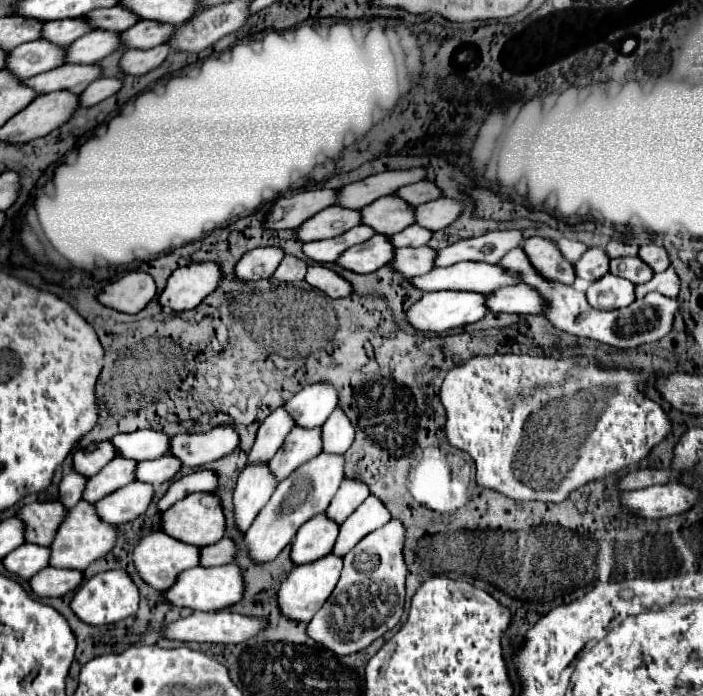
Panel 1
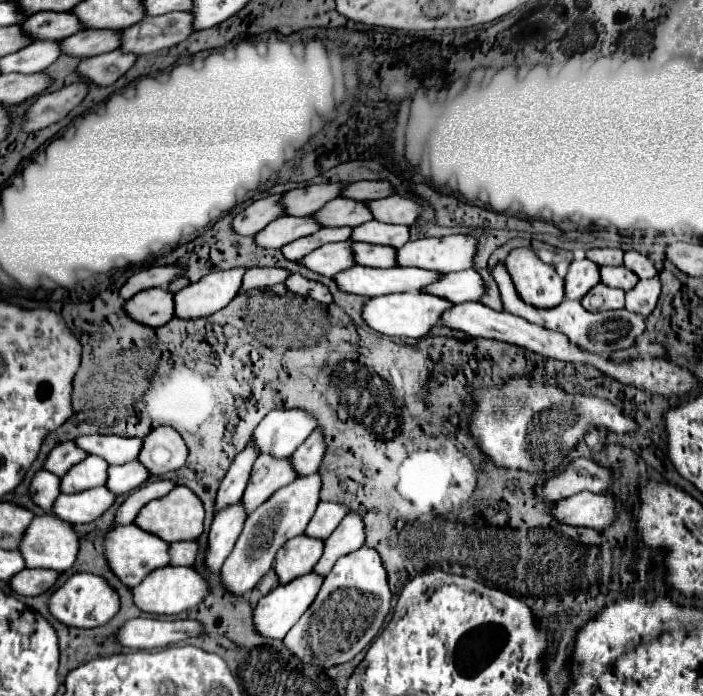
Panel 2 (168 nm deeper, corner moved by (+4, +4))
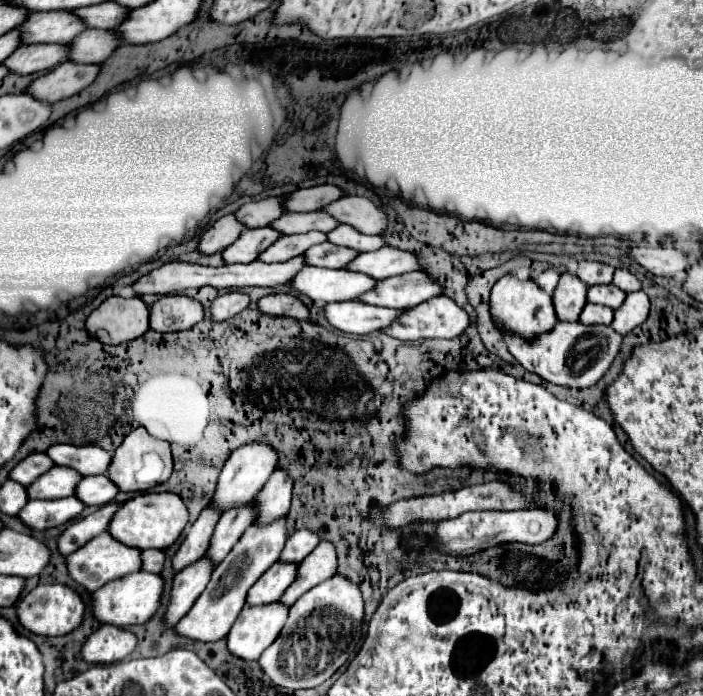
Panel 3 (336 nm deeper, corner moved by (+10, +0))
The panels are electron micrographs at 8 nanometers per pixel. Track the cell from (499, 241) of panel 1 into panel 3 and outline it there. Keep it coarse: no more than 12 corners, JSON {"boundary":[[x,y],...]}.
{"boundary":[[387,245],[347,269],[375,279],[421,271],[415,253]]}

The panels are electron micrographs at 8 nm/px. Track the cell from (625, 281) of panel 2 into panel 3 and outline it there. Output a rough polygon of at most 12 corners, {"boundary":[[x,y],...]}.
{"boundary":[[593,285],[587,301],[617,309],[625,293],[617,285]]}

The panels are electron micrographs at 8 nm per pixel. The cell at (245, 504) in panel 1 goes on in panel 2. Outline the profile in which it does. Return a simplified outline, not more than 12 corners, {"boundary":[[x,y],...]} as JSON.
{"boundary":[[241,503],[213,519],[205,569],[217,575],[247,517]]}

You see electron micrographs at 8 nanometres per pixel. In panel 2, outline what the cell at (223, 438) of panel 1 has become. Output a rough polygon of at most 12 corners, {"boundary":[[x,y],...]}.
{"boundary":[[171,427],[143,439],[137,461],[151,477],[181,469],[187,445]]}

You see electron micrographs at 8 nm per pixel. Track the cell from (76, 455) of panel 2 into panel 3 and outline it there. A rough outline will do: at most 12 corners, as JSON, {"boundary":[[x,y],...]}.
{"boundary":[[31,453],[13,471],[11,479],[31,485],[53,469],[47,453]]}

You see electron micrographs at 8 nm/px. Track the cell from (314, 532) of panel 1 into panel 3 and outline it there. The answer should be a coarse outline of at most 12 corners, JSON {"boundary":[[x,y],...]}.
{"boundary":[[273,563],[249,589],[247,603],[277,601],[299,563]]}

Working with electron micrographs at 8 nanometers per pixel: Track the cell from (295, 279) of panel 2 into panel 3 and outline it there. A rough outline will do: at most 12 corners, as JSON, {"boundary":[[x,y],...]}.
{"boundary":[[289,293],[259,299],[269,315],[307,319],[309,307]]}

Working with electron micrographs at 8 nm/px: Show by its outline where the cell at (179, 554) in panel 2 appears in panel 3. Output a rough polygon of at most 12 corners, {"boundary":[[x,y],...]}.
{"boundary":[[161,549],[143,551],[143,571],[161,573],[167,555]]}

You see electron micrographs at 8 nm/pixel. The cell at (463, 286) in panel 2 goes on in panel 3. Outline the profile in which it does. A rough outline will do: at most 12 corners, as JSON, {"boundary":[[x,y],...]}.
{"boundary":[[413,271],[379,281],[361,301],[415,307],[443,295],[427,273]]}

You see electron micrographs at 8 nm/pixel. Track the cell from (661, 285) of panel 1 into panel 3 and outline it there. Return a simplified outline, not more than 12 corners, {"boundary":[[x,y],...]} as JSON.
{"boundary":[[639,289],[615,309],[613,329],[627,335],[649,315],[649,297]]}

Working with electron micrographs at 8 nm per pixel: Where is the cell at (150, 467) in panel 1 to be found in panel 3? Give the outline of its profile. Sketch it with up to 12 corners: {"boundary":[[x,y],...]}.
{"boundary":[[107,475],[83,477],[77,497],[89,507],[115,499],[119,487]]}

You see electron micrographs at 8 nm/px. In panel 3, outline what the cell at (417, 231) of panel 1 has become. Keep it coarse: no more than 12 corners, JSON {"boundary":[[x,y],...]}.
{"boundary":[[339,225],[327,237],[335,245],[377,251],[383,235],[365,235]]}

